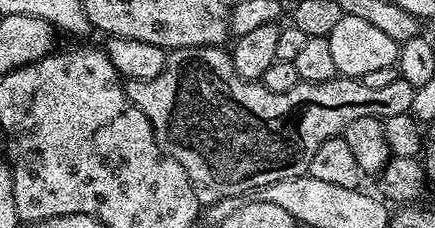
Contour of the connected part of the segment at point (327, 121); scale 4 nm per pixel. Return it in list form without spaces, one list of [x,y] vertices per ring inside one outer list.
[[[225,46],[181,47],[175,51],[170,51],[167,54],[164,69],[160,73],[156,73],[156,77],[152,77],[148,81],[129,80],[125,84],[125,88],[127,97],[141,109],[144,117],[148,117],[148,121],[154,127],[155,132],[164,140],[170,158],[180,161],[180,165],[184,165],[188,177],[194,180],[195,184],[202,186],[203,183],[204,186],[211,187],[214,191],[220,191],[218,193],[221,193],[223,196],[231,197],[242,197],[245,191],[254,193],[257,192],[258,188],[272,185],[273,182],[307,174],[310,170],[312,153],[316,153],[316,149],[320,149],[320,145],[324,141],[341,136],[345,132],[346,127],[352,125],[352,121],[357,121],[360,117],[376,117],[385,121],[388,117],[396,117],[396,113],[410,111],[416,90],[409,81],[401,77],[396,81],[392,81],[392,85],[387,85],[381,89],[371,89],[369,85],[364,85],[361,79],[335,77],[323,83],[303,83],[299,81],[288,93],[272,93],[272,89],[265,87],[261,81],[251,81],[237,74],[234,71],[232,54]]]

